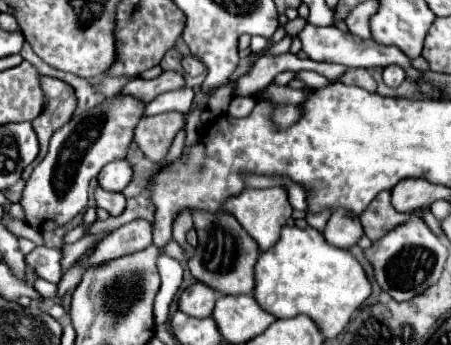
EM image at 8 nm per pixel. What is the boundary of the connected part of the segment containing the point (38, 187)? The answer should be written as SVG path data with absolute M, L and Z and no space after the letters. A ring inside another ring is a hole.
M110 96L100 106L88 110L82 116L74 116L54 138L46 158L34 168L22 190L20 206L26 222L38 232L48 232L66 226L84 212L88 202L90 180L112 160L126 158L134 138L134 126L142 118L144 104L130 96Z

